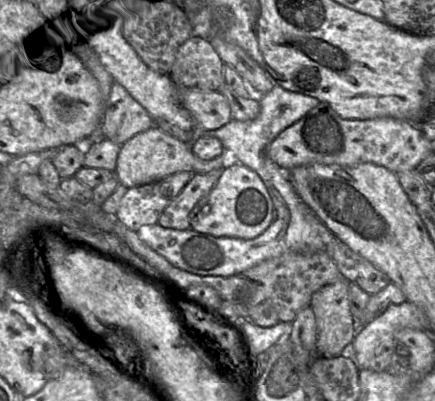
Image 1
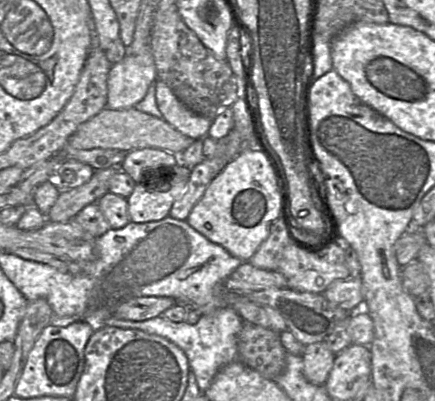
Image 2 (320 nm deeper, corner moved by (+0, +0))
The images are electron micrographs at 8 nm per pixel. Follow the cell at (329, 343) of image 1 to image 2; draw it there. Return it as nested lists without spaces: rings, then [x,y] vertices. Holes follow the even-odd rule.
[[[325,340],[306,346],[303,354],[303,375],[314,385],[325,385],[336,355]]]

